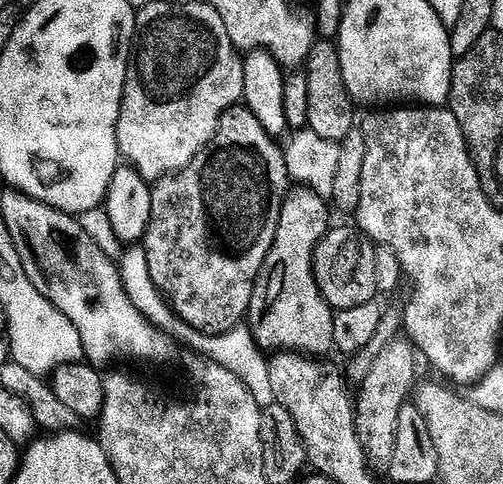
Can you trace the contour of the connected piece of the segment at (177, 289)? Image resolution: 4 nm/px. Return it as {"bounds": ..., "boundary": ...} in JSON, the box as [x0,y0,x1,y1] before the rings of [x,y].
{"bounds":[141,105,288,335],"boundary":[[[236,105],[225,112],[219,119],[213,137],[199,150],[197,155],[179,171],[172,175],[164,175],[151,187],[151,212],[147,231],[144,233],[141,246],[147,254],[149,273],[156,285],[156,289],[168,301],[172,310],[184,319],[193,329],[201,330],[205,334],[221,335],[234,327],[240,326],[246,320],[247,312],[251,309],[251,298],[255,292],[255,282],[263,271],[263,262],[267,259],[269,249],[275,240],[275,225],[277,222],[277,204],[280,202],[278,187],[288,182],[284,152],[274,143],[272,136],[264,130],[260,122],[253,117],[246,106]]]}

